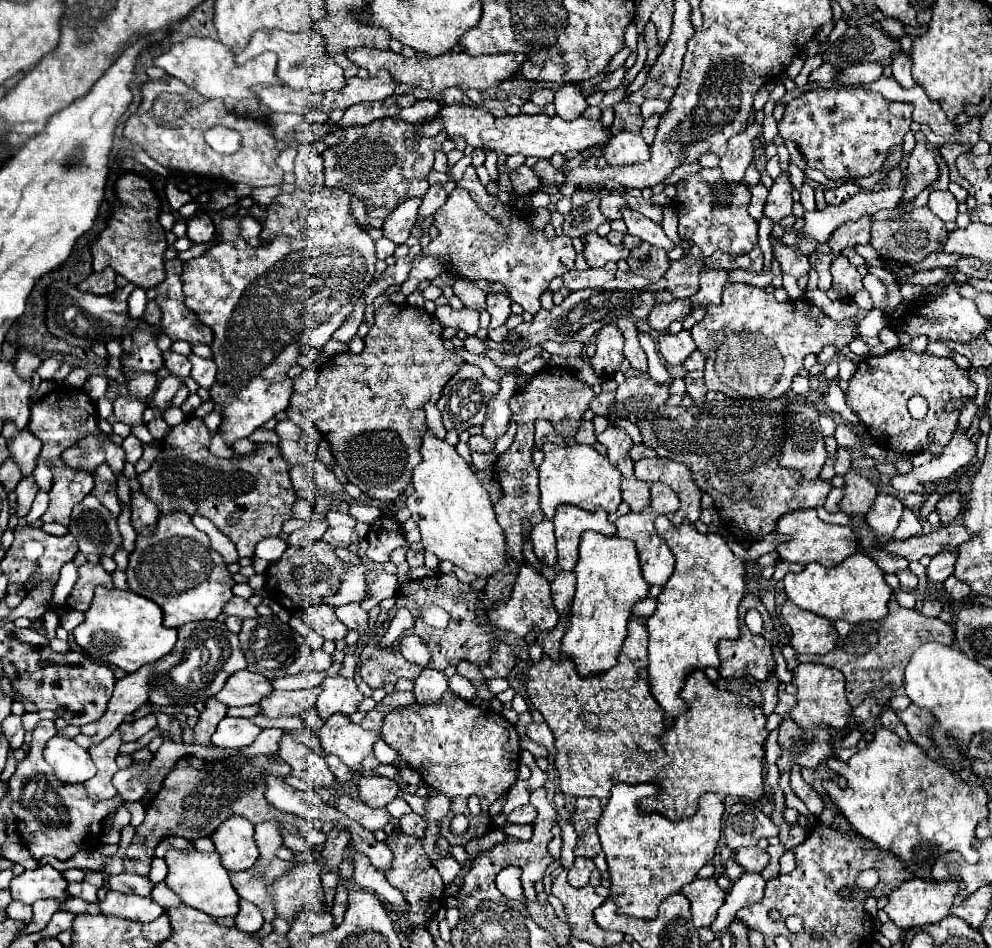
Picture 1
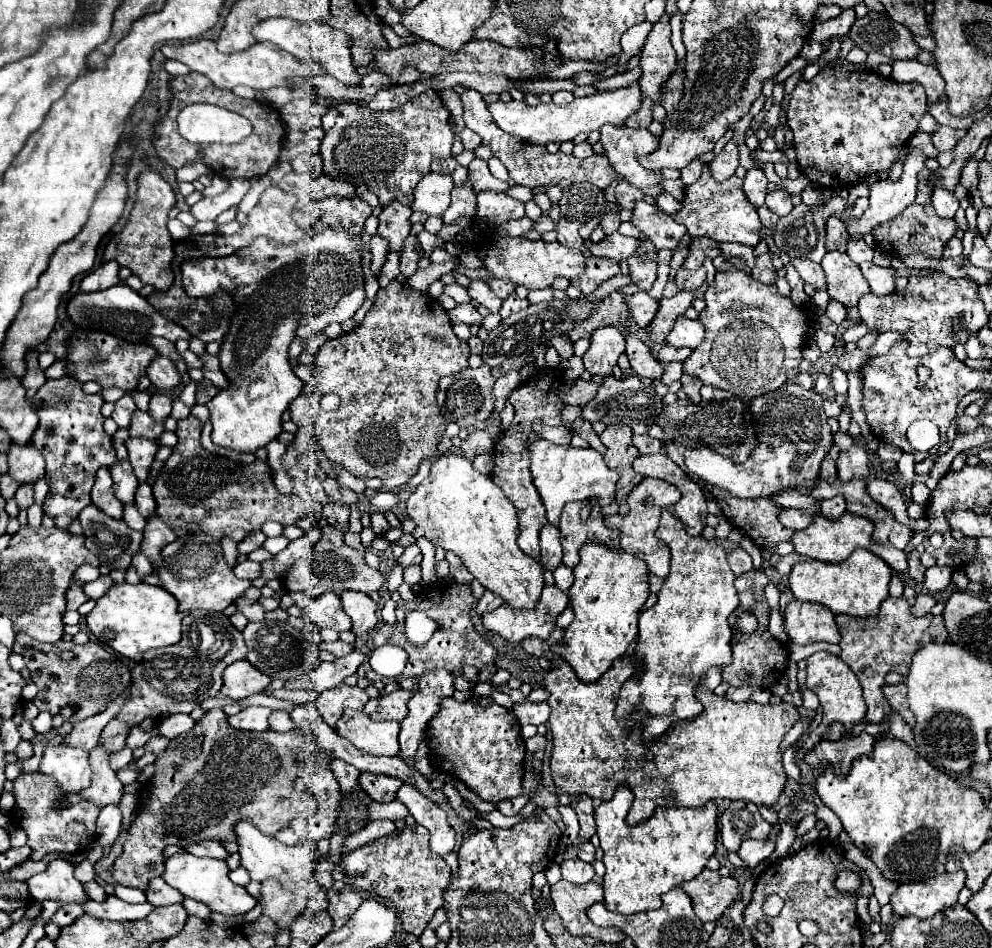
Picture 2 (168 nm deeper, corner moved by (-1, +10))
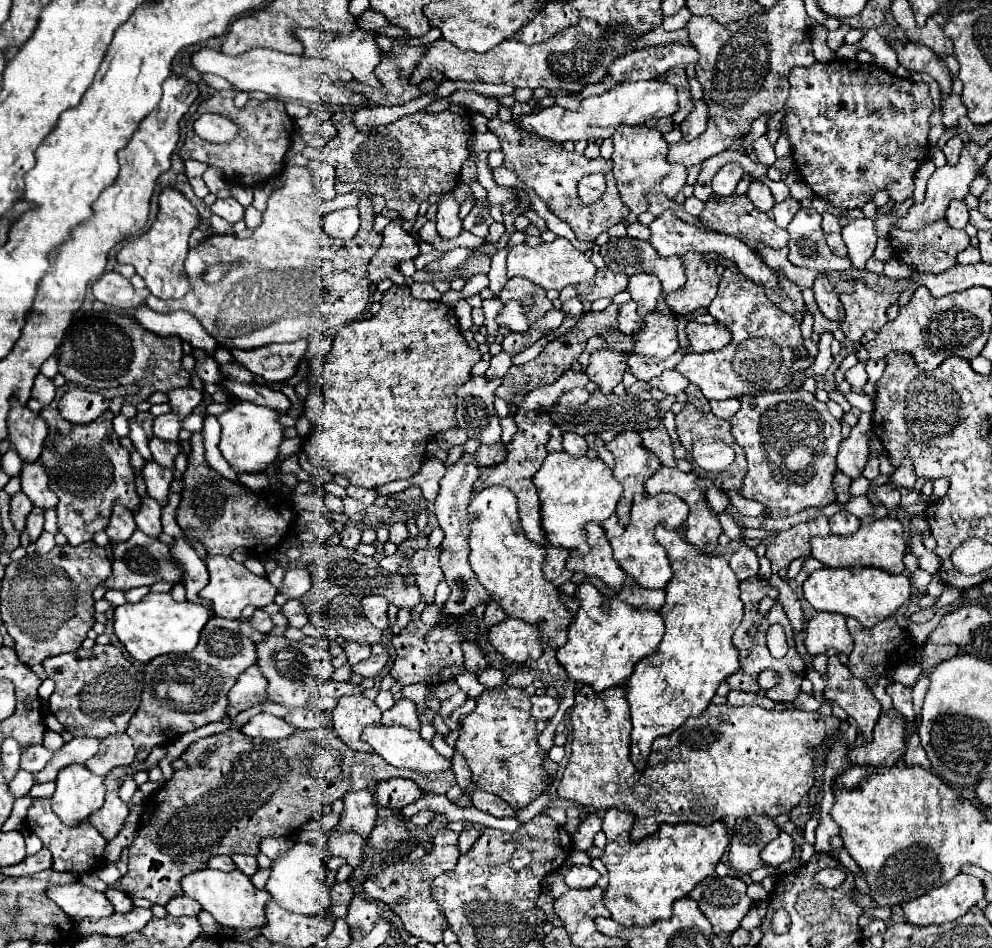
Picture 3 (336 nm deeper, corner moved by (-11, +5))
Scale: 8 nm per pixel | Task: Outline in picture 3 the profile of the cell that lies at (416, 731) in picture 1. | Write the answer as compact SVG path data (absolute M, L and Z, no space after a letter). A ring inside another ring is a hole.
M507 683L485 689L477 697L475 711L461 719L461 733L455 741L455 749L467 759L477 787L501 797L513 809L521 809L537 799L547 789L549 779L543 769L549 755L537 743L537 721L533 721L529 711L531 699L523 689Z

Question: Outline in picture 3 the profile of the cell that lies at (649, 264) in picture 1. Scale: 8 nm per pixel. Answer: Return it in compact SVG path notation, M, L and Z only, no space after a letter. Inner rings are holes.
M647 273L633 275L629 277L629 293L631 293L631 299L639 305L637 313L643 319L647 313L655 311L657 297L661 295L661 281Z

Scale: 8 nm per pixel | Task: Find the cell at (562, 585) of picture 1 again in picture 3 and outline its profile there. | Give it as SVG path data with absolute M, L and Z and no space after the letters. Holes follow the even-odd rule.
M487 487L475 493L469 503L469 527L469 563L481 585L491 593L491 599L497 601L509 617L533 623L543 633L541 639L545 645L565 645L573 613L561 603L557 587L543 577L541 567L547 551L543 545L525 537L515 495L507 487Z

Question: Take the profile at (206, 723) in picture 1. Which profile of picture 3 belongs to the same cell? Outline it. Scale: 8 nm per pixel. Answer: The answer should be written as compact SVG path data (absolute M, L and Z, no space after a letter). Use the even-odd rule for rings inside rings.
M227 729L219 735L211 735L189 745L183 759L187 759L189 769L175 771L173 779L153 795L157 803L145 803L143 815L139 817L137 837L129 845L129 873L121 879L121 887L129 897L145 897L157 905L167 905L169 899L183 895L181 879L193 871L205 869L211 857L235 853L259 855L261 839L287 835L293 837L293 831L297 833L325 805L327 791L343 791L345 795L349 791L359 789L361 785L369 787L373 779L383 781L389 777L407 777L420 788L434 794L446 794L455 785L453 771L428 774L405 771L385 763L375 753L361 755L349 751L331 729L297 731L289 739L281 741L250 738L237 729ZM357 765L363 781L353 779Z

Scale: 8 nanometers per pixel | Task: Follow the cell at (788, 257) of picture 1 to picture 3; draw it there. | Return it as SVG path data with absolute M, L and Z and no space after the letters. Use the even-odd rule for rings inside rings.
M821 277L821 279L815 283L813 291L815 291L815 299L817 299L817 303L819 303L821 313L823 313L827 319L831 319L831 321L843 323L845 311L843 311L843 307L841 307L841 301L839 301L837 293L833 291L833 287L829 287L829 281L827 281L825 277Z

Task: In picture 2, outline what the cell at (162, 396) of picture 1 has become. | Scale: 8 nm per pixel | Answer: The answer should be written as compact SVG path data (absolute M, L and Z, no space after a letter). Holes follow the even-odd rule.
M157 390L153 396L151 396L151 402L149 402L149 412L153 418L157 420L165 420L169 414L171 414L171 402L173 402L173 394L167 392L167 390Z

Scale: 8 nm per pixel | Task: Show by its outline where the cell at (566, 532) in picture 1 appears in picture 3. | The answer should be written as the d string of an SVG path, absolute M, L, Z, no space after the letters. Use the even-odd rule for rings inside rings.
M599 523L585 525L589 537L589 553L571 555L567 559L567 567L573 573L585 573L587 577L599 577L613 591L621 591L627 575L613 559L613 551L609 539L605 539L605 531Z

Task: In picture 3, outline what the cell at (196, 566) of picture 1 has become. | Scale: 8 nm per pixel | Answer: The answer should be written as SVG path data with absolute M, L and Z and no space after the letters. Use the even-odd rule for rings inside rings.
M207 557L207 569L209 569L209 585L201 591L203 599L213 601L213 611L217 617L227 617L227 619L239 619L243 607L253 605L253 607L265 607L269 603L273 603L277 589L269 583L269 579L265 577L257 577L253 575L245 565L235 563L231 557Z

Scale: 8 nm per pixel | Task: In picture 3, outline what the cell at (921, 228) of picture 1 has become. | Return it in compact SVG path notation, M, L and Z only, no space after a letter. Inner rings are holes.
M939 219L937 223L931 223L929 227L925 227L921 231L891 229L889 241L901 263L913 267L915 271L933 271L933 273L941 273L941 271L953 267L957 263L957 253L961 253L969 247L969 235L961 229L949 227L949 223L945 223L945 219Z

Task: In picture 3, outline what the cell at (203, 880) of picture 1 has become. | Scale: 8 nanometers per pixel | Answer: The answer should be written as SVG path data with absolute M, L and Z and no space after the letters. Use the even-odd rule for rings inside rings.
M201 869L195 871L191 875L187 875L183 879L183 891L185 895L189 895L191 899L199 901L201 907L213 915L213 919L223 925L223 927L231 927L231 929L255 929L255 927L263 927L265 925L265 905L269 903L271 895L263 889L259 891L251 879L247 875L243 875L241 871L215 871L215 869Z

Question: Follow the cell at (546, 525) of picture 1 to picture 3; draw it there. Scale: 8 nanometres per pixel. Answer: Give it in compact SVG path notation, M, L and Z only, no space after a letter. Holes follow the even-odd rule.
M547 545L547 557L545 557L545 565L543 565L543 575L545 575L545 579L549 579L555 587L567 583L567 581L573 577L573 573L565 567L567 557L569 557L569 551Z

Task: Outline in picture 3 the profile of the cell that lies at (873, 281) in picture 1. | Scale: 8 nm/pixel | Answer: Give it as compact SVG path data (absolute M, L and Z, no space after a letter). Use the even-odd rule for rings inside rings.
M799 209L787 227L789 239L789 261L793 265L817 269L817 271L849 271L845 257L833 255L829 249L821 249L825 233L821 231L821 215L815 209Z

